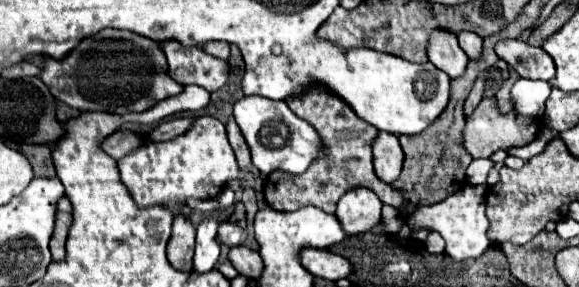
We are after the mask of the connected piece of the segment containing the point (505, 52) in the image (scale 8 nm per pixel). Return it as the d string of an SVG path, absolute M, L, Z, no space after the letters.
M501 40L497 42L495 52L511 68L515 68L521 78L551 80L555 74L555 64L549 54L543 48L529 46L523 40Z

